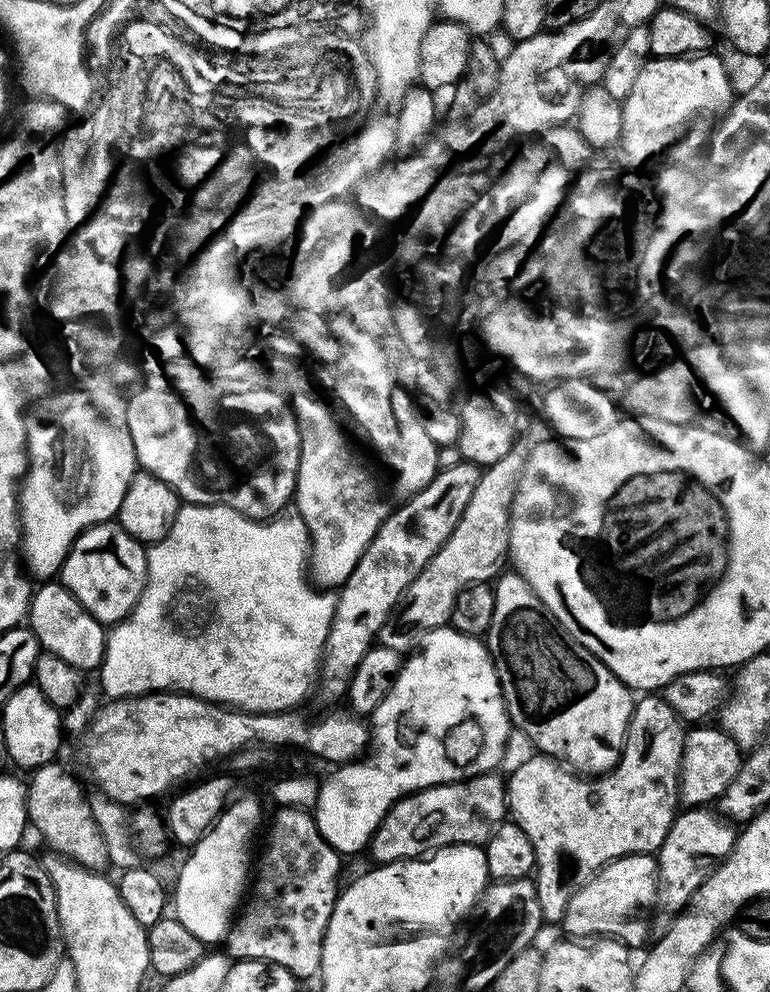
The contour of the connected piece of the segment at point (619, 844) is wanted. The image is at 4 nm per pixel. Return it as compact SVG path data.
M656 702L641 703L628 727L628 742L618 775L607 782L589 782L573 774L561 761L537 754L525 762L519 770L507 777L508 812L514 823L529 839L535 856L534 881L536 901L541 907L543 919L550 925L561 923L566 914L566 902L570 894L582 882L582 878L600 860L608 856L618 856L626 852L639 853L647 849L665 819L670 804L670 781L673 761L678 745L677 717L671 716L667 709Z

